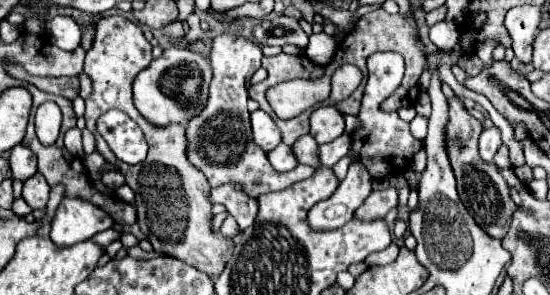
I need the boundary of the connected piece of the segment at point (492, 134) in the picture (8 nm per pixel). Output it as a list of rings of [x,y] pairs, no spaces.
[[[490,127],[490,129],[484,129],[482,135],[480,135],[480,157],[486,161],[486,163],[492,163],[498,147],[502,145],[502,139],[500,139],[500,129],[498,127]]]

